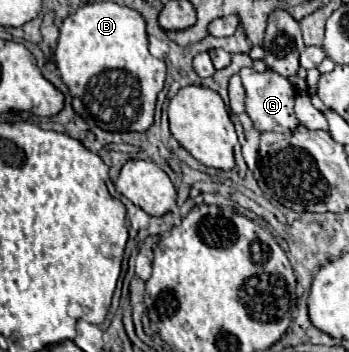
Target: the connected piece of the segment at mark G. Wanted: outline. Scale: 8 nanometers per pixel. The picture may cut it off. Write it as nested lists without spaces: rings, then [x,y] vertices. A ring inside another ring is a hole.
[[[244,67],[240,71],[240,77],[242,77],[244,89],[246,89],[246,113],[260,133],[266,133],[266,131],[290,133],[292,129],[298,127],[300,121],[296,119],[296,113],[294,113],[296,87],[286,77],[282,77],[270,69],[264,73],[258,73],[252,67]]]

